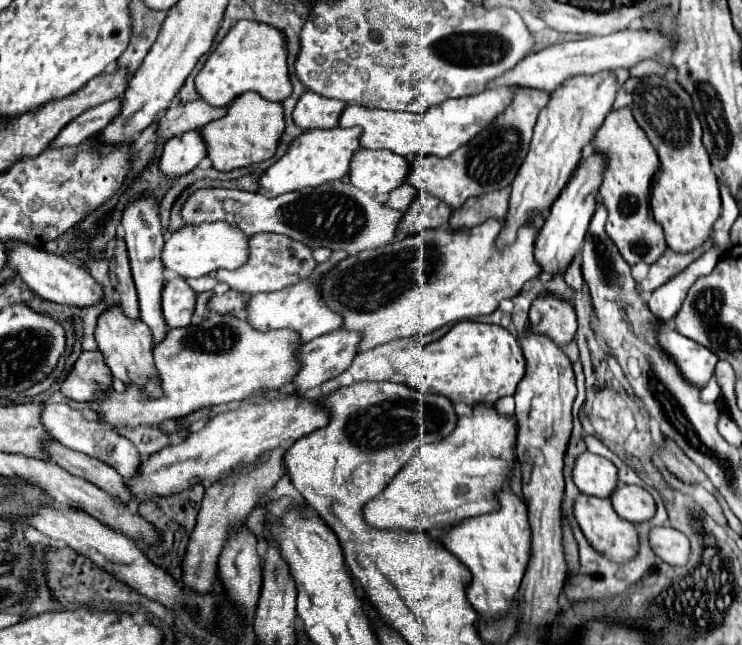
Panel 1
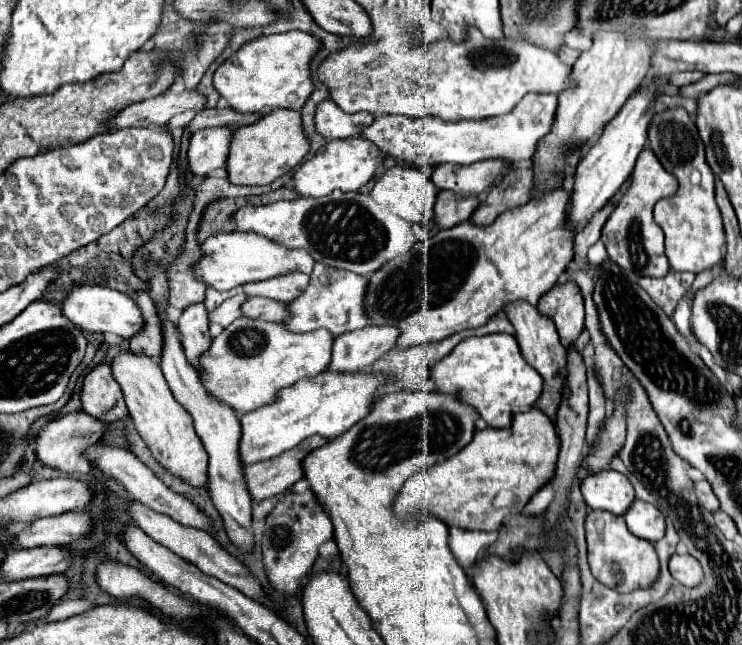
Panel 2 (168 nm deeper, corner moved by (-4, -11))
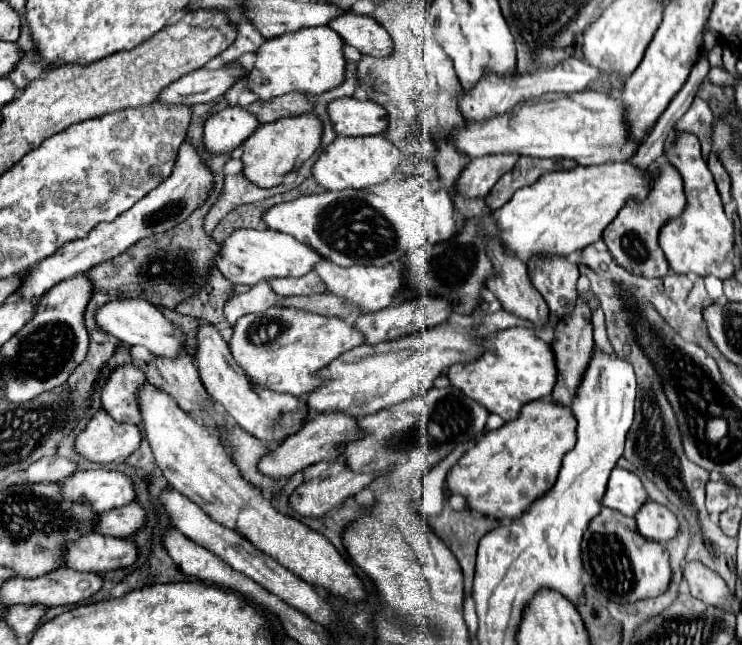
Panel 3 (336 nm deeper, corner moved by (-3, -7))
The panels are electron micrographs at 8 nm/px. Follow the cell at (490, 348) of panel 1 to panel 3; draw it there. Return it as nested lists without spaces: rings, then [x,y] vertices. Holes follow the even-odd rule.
[[[510,327],[496,331],[494,335],[484,337],[480,341],[480,347],[480,357],[470,363],[452,365],[448,369],[448,379],[456,389],[484,405],[490,413],[496,413],[504,421],[510,421],[518,417],[522,405],[552,393],[552,387],[556,383],[554,355],[550,345],[546,345],[534,333],[534,329]]]

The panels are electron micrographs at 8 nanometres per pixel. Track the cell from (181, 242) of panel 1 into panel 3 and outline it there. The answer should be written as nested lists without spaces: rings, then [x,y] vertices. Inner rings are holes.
[[[238,229],[222,243],[216,255],[216,267],[234,285],[254,285],[274,277],[302,277],[312,271],[320,259],[316,251],[286,233],[272,229]]]

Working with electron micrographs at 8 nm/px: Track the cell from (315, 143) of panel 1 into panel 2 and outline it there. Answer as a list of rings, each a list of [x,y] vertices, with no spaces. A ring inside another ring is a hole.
[[[349,137],[339,141],[329,141],[323,151],[315,153],[309,161],[305,161],[295,173],[295,189],[303,197],[325,197],[331,195],[335,189],[341,191],[359,191],[367,185],[377,169],[383,165],[385,155],[383,151],[365,137]]]

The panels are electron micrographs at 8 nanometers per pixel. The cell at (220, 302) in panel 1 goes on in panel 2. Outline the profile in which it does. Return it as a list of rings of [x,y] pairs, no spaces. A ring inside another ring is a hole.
[[[249,297],[243,303],[243,315],[251,319],[265,319],[265,321],[285,321],[291,317],[285,303],[267,297]]]

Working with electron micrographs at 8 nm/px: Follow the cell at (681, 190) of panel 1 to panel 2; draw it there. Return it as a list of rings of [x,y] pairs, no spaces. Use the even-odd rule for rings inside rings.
[[[665,109],[653,117],[649,143],[661,165],[679,179],[679,189],[673,197],[655,205],[655,221],[665,233],[665,255],[675,271],[703,273],[723,261],[725,231],[719,207],[715,203],[713,173],[705,161],[705,149],[697,127],[685,109]]]

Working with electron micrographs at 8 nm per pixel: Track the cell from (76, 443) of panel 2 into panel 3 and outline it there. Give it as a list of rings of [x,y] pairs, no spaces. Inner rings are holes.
[[[102,409],[78,433],[74,451],[92,463],[124,461],[140,445],[140,429],[130,423],[118,423]]]

